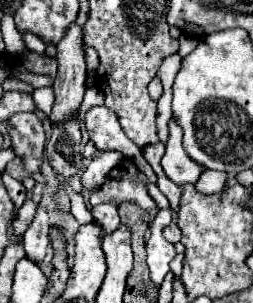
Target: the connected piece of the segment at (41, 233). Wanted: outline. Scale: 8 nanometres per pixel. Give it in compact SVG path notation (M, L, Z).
M38 204L36 214L34 214L34 222L30 224L30 228L24 232L24 250L26 250L26 258L30 258L32 262L42 260L46 256L46 248L50 244L48 238L48 214L44 204Z

